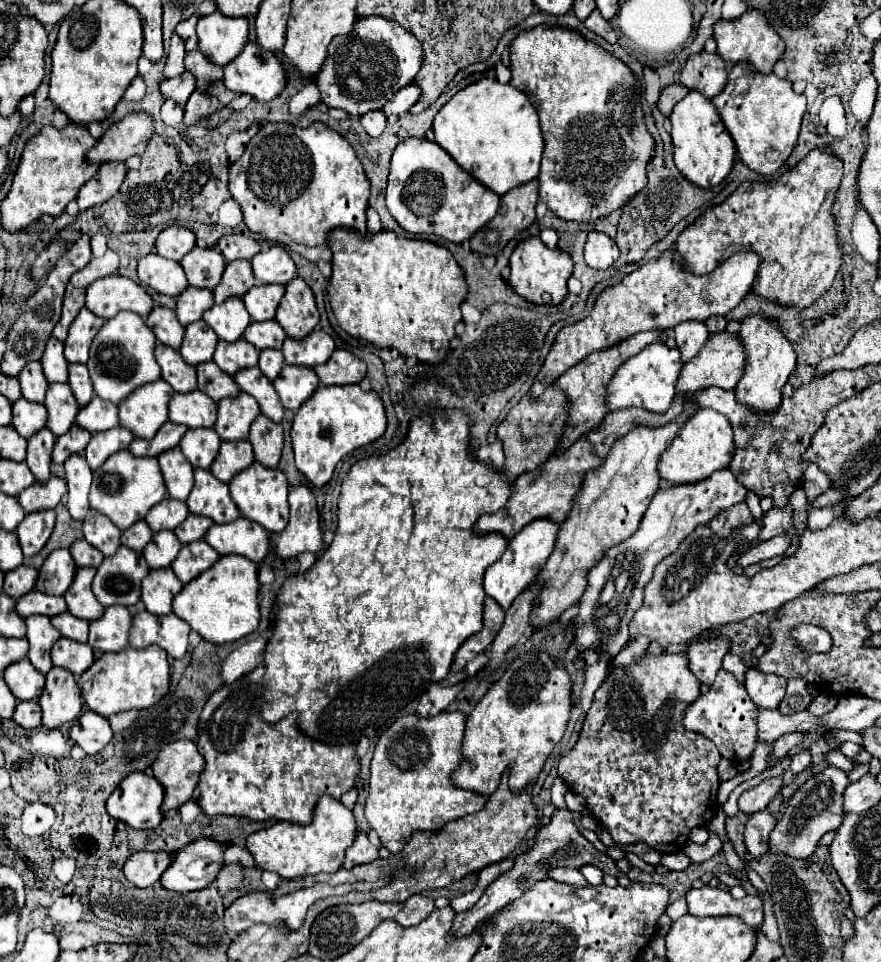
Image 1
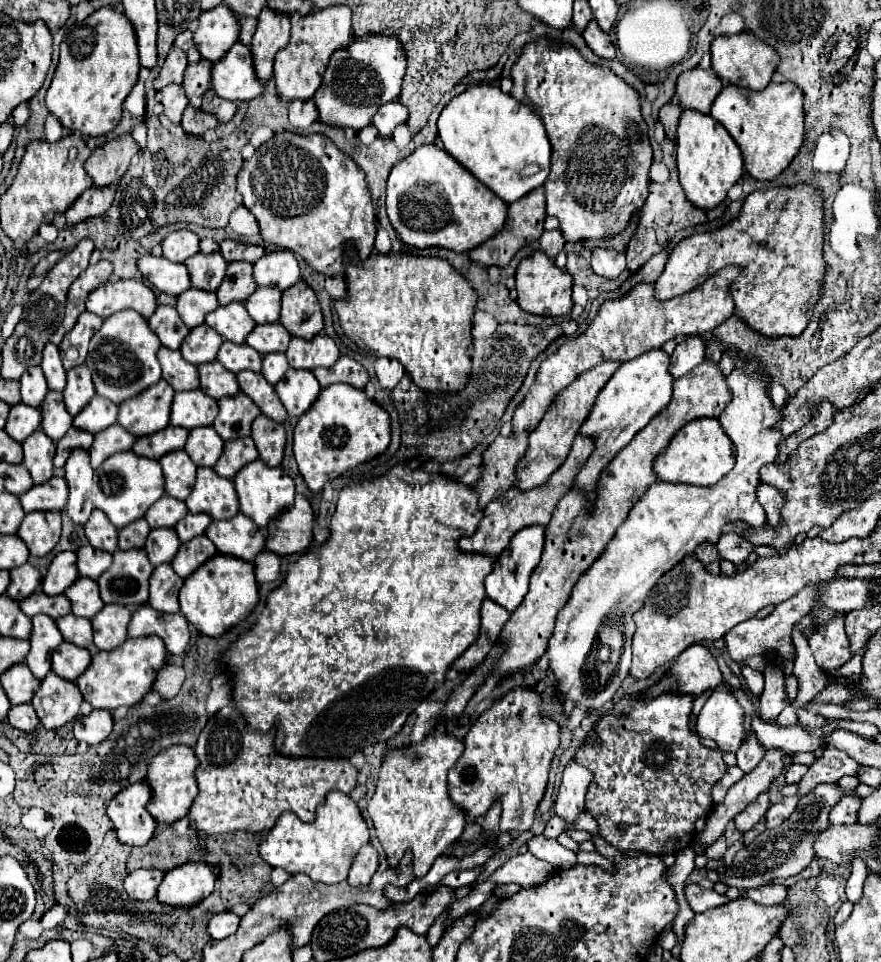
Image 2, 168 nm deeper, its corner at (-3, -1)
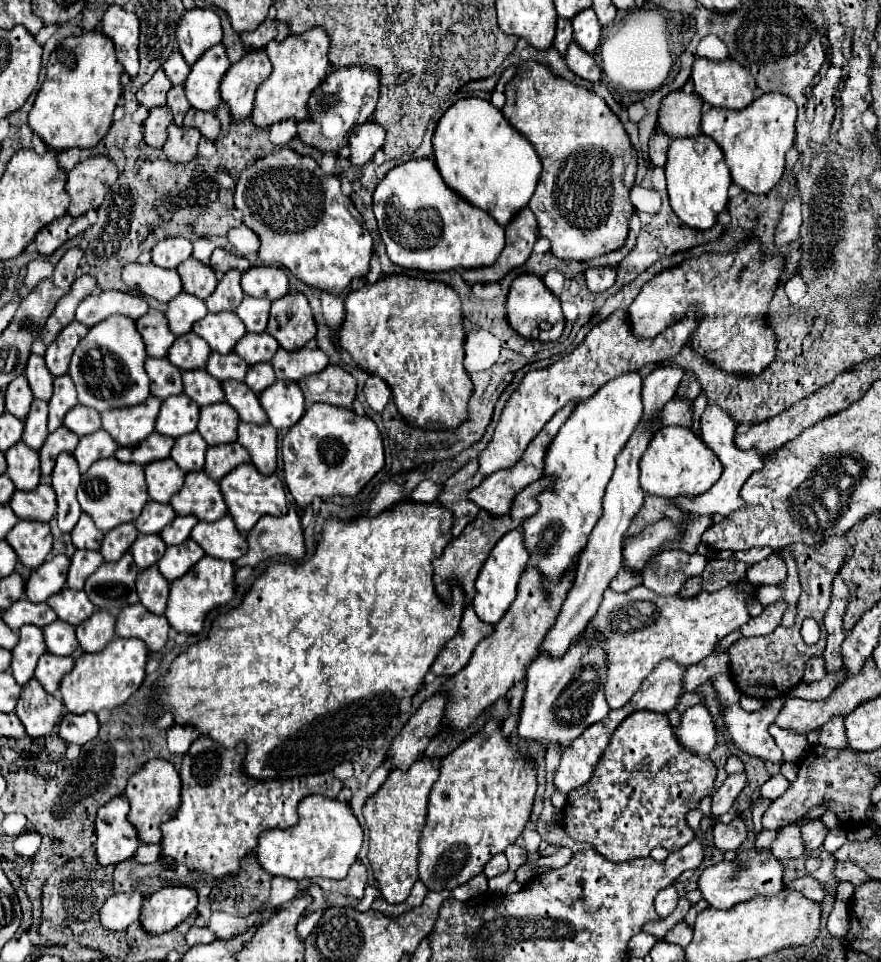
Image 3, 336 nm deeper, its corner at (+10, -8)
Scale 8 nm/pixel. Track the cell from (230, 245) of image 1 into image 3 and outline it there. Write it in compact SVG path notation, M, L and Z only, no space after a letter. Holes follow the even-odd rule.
M215 249L211 255L211 269L217 273L227 273L229 269L237 269L245 273L251 267L251 263L245 257L237 257L229 253L227 249Z

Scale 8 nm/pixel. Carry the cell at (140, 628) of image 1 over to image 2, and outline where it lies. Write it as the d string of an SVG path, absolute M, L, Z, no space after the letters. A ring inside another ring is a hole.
M144 604L132 614L132 620L128 624L128 636L140 638L150 634L160 636L170 654L184 654L190 642L188 620L182 614L160 614Z

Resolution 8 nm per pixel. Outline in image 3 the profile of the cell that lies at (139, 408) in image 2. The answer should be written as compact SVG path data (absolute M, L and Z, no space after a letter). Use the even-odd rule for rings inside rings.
M147 397L141 405L109 409L101 413L103 429L121 445L131 447L133 443L141 443L149 433L155 431L155 419L159 413L161 401L157 397Z

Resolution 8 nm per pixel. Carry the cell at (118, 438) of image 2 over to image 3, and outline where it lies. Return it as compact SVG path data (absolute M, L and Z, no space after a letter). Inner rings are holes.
M103 429L91 433L91 435L85 435L79 439L79 445L77 449L73 451L77 463L79 463L79 469L81 473L85 473L95 461L99 459L105 459L105 457L111 457L115 451L117 451L117 443L113 443L111 435L105 433Z

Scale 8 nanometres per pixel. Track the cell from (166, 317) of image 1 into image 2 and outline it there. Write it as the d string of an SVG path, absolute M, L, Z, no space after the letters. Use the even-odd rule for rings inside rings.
M158 306L156 312L148 318L148 324L154 330L154 334L160 338L160 342L172 350L178 350L180 344L184 342L186 334L190 332L184 326L182 318L178 316L176 308L172 308L172 306Z

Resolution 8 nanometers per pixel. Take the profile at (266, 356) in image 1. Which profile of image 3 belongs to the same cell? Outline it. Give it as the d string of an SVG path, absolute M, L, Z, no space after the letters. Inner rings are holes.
M255 363L255 365L251 365L249 371L247 371L247 379L245 379L249 389L253 393L257 393L257 395L261 391L265 391L273 381L275 381L275 373L273 373L271 363Z

